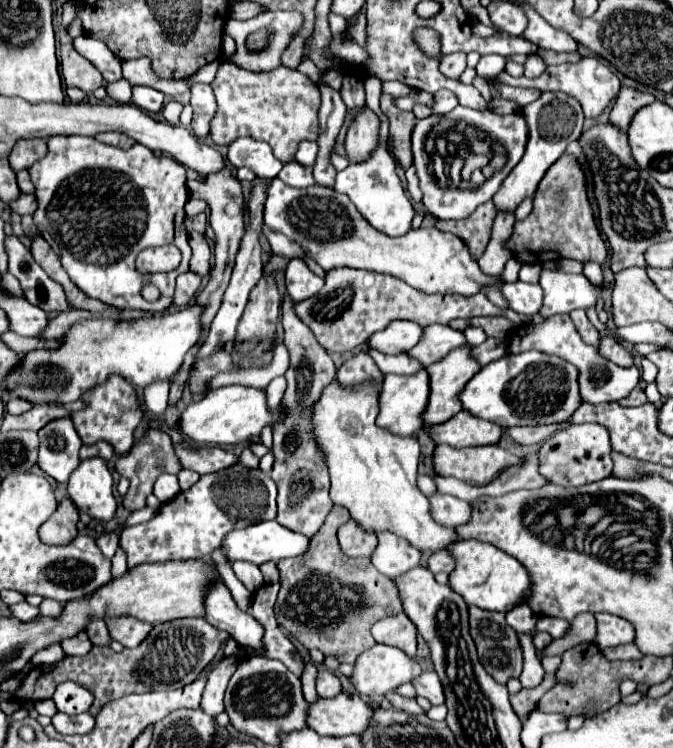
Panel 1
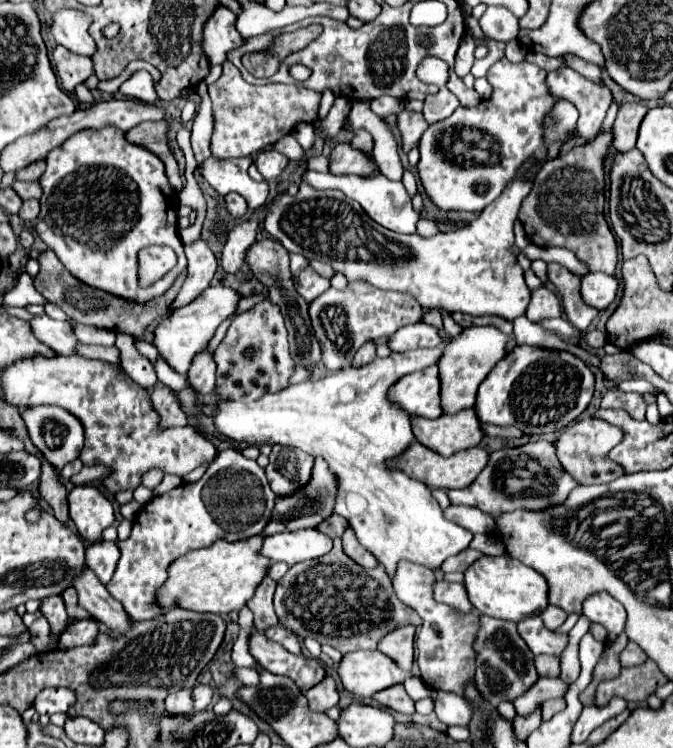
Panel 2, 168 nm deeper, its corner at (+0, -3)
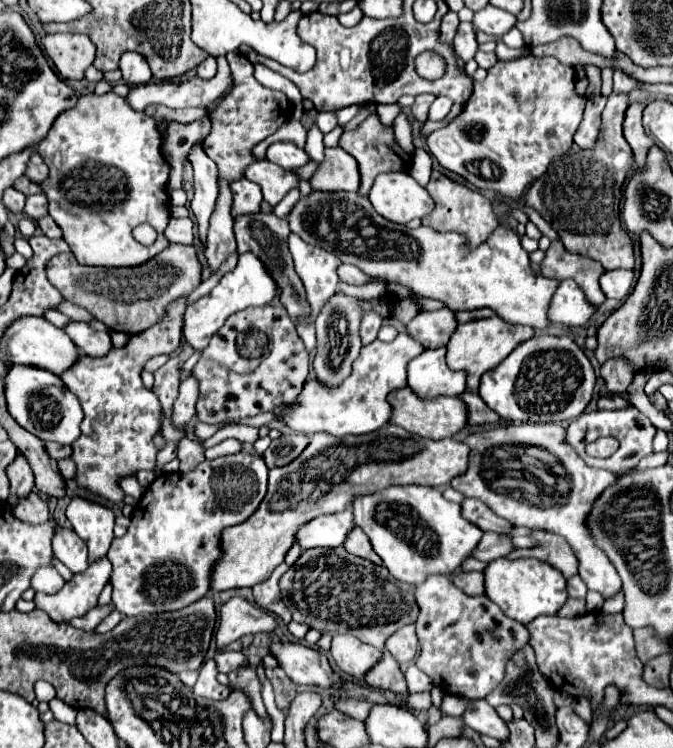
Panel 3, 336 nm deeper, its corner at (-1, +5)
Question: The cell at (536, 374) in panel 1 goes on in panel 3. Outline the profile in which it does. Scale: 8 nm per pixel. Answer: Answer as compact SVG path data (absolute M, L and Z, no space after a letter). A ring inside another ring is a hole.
M535 335L481 377L479 395L499 417L531 423L559 423L579 417L595 387L595 373L571 335Z

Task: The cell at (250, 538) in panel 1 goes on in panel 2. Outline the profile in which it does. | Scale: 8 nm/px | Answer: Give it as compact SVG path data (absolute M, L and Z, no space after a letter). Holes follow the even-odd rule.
M302 529L294 533L278 533L264 539L262 555L288 565L318 559L332 549L332 539L318 529Z

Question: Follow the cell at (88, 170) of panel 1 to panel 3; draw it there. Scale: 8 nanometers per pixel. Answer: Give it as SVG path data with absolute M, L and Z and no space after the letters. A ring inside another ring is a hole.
M115 93L85 95L73 109L57 117L57 123L53 123L51 131L39 143L37 151L49 167L49 177L45 183L41 183L43 193L49 199L49 215L63 231L63 239L81 265L139 267L139 263L147 263L153 259L153 255L159 255L165 247L169 247L163 231L171 217L167 195L167 179L171 167L161 155L161 135L155 129L155 121L151 117L133 111L125 99ZM141 223L149 223L157 231L157 239L149 247L139 245L131 235L133 227Z

